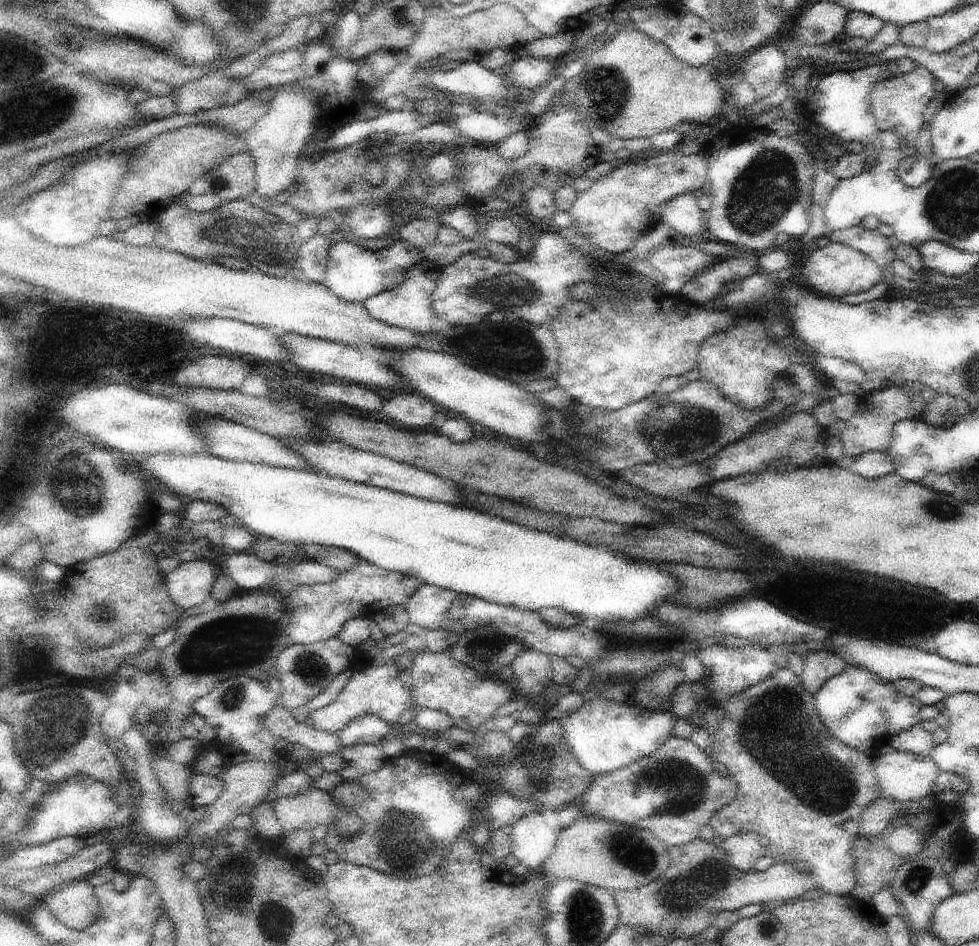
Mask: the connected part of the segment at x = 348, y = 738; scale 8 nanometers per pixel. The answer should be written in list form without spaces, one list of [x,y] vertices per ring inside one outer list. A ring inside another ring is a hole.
[[[364,714],[354,718],[340,735],[340,753],[344,748],[352,748],[356,744],[375,744],[382,746],[386,734],[393,732],[393,728],[382,722],[376,714]]]

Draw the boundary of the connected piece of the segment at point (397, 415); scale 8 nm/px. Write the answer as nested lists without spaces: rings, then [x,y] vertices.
[[[412,390],[406,394],[398,394],[390,402],[387,401],[382,411],[390,423],[402,428],[418,430],[418,428],[438,424],[434,422],[436,410],[432,401]]]

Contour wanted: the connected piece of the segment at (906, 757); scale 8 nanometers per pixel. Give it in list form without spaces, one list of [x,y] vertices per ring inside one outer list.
[[[887,747],[877,757],[873,757],[871,762],[884,793],[902,803],[922,800],[926,796],[932,796],[934,788],[936,788],[936,780],[938,780],[941,771],[930,755],[900,752],[892,747]]]

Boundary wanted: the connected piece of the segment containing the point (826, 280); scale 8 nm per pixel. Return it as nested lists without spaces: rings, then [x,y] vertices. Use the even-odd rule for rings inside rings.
[[[825,242],[820,250],[812,252],[806,260],[806,278],[810,288],[820,294],[822,298],[840,298],[847,294],[860,294],[868,292],[872,286],[876,286],[882,280],[883,270],[868,256],[851,246],[833,242]]]

